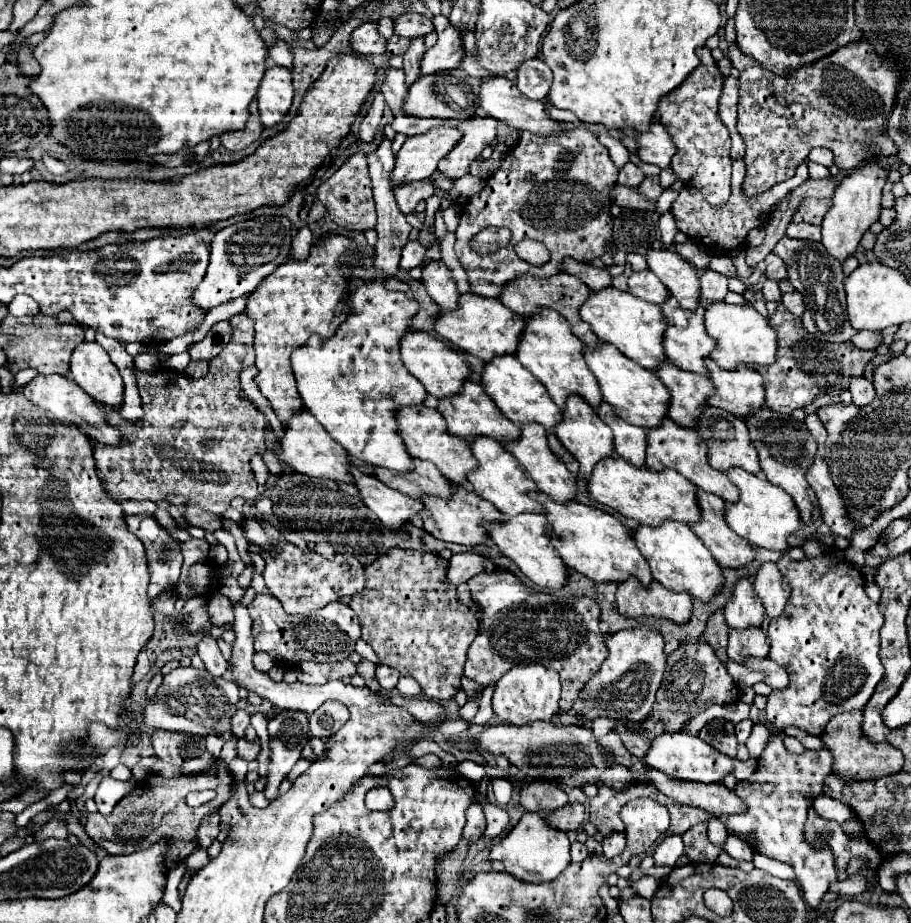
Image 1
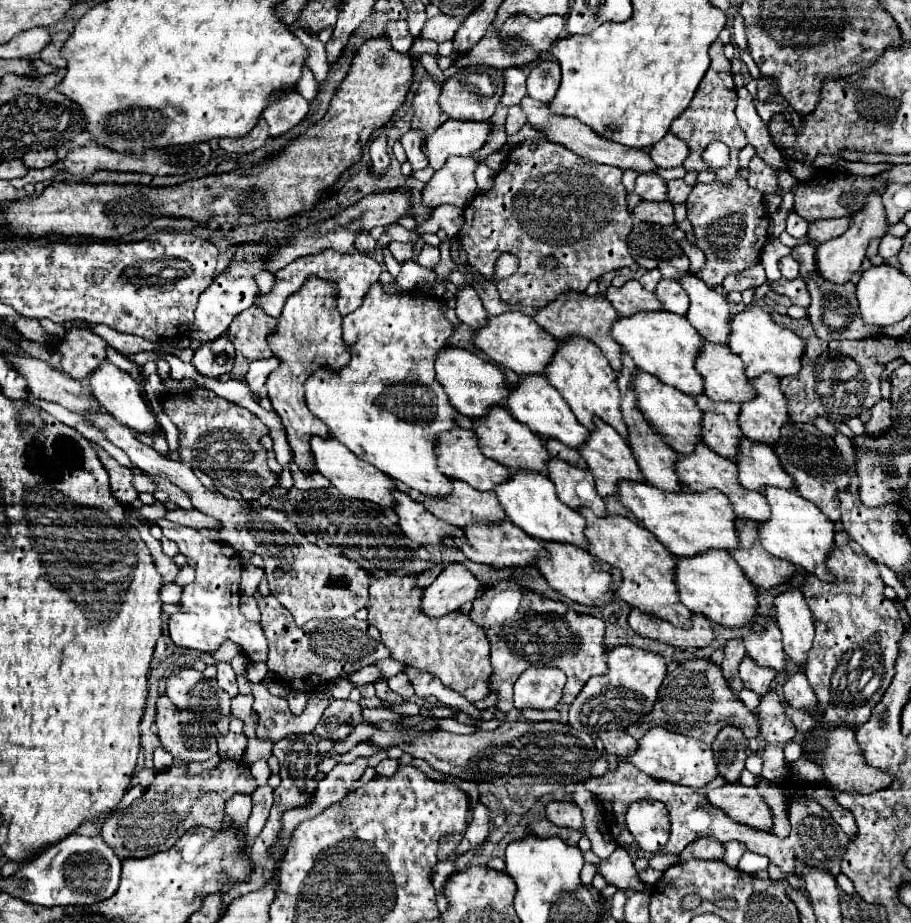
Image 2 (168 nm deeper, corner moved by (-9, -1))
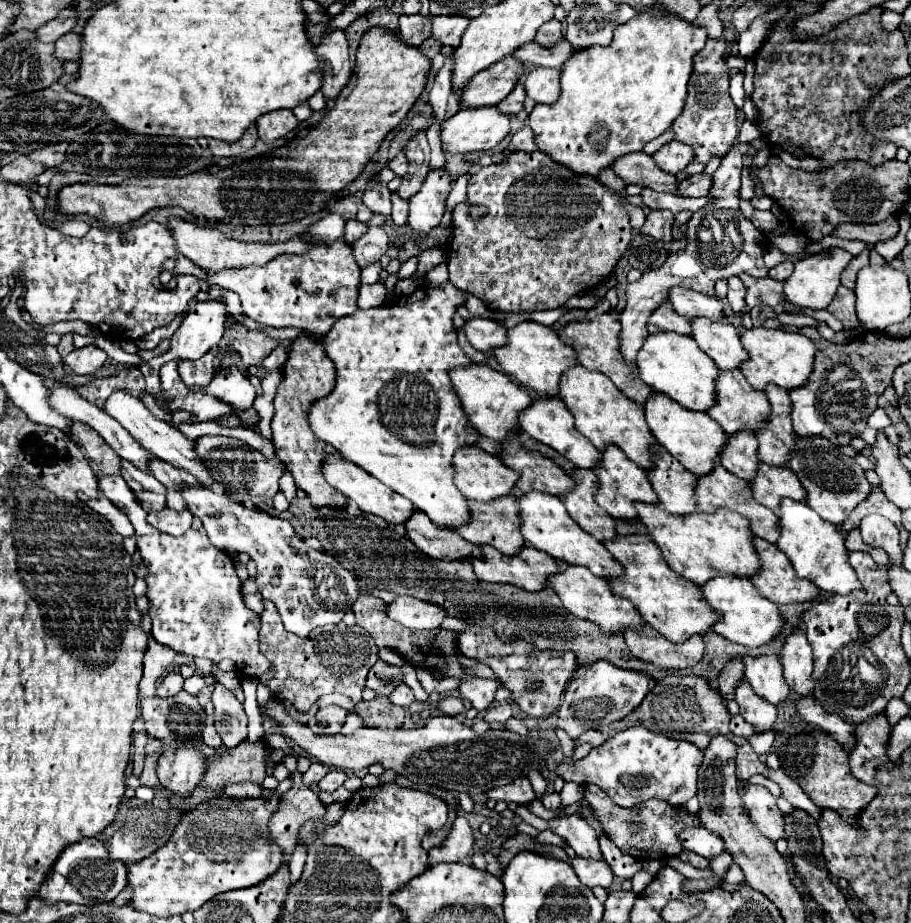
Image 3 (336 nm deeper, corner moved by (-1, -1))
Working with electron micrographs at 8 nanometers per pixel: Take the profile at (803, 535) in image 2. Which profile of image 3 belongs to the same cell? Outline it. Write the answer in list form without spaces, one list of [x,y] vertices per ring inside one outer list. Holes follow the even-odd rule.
[[[784,498],[780,502],[778,510],[780,510],[778,512],[780,540],[776,542],[776,546],[780,546],[780,550],[784,550],[784,554],[790,558],[790,562],[800,578],[814,582],[822,592],[840,594],[840,596],[862,588],[854,568],[848,562],[848,548],[844,546],[844,534],[840,528],[836,530],[834,524],[822,520],[804,502]]]

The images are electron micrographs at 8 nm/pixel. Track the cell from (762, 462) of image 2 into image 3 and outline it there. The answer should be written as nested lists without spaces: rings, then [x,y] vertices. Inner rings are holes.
[[[760,464],[760,470],[752,480],[752,494],[762,506],[774,512],[778,510],[782,498],[792,498],[792,500],[806,498],[804,486],[790,468],[778,470],[776,466],[766,466],[766,464]]]

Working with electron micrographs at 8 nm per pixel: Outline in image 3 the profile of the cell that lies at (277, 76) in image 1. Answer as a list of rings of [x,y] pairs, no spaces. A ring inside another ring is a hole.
[[[274,110],[256,120],[256,126],[260,126],[260,140],[264,144],[272,144],[278,138],[284,138],[288,132],[292,132],[298,126],[296,116],[290,110]]]

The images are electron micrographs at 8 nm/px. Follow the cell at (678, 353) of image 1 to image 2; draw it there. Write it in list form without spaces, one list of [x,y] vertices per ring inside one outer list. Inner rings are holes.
[[[702,338],[702,350],[696,356],[696,370],[704,380],[704,394],[708,394],[712,400],[744,402],[744,398],[752,398],[754,394],[744,374],[744,364],[740,362],[740,356],[736,356],[726,344],[714,344]]]

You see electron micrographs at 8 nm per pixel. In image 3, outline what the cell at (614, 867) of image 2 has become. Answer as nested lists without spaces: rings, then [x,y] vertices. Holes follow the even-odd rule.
[[[574,858],[570,862],[570,866],[574,868],[576,876],[580,878],[580,882],[588,888],[594,886],[602,886],[608,888],[612,884],[612,870],[604,860],[586,860],[586,858]]]

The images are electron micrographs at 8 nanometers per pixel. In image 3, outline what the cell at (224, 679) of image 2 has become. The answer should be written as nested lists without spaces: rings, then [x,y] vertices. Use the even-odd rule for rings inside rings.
[[[216,684],[212,702],[214,702],[214,728],[220,734],[222,744],[226,748],[236,748],[240,742],[248,738],[248,728],[246,728],[248,720],[242,704],[222,684]]]

